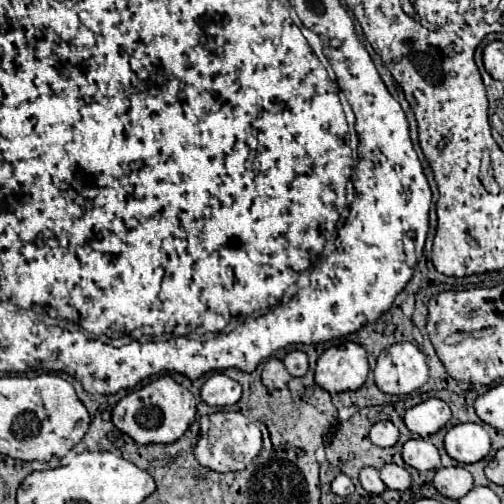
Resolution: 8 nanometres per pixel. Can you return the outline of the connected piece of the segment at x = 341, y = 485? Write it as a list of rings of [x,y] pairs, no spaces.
[[[338,475],[334,481],[332,481],[332,491],[336,495],[342,495],[342,497],[348,497],[350,493],[354,493],[354,483],[348,475]]]

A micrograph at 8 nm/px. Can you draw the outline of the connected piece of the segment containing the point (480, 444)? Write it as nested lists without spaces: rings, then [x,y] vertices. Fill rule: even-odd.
[[[460,423],[446,435],[446,451],[458,463],[476,463],[490,453],[490,437],[482,425]]]

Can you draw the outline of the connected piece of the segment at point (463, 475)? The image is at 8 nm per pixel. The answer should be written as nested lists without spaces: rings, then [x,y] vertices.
[[[442,467],[434,477],[434,487],[448,499],[460,499],[474,487],[474,483],[464,467]]]

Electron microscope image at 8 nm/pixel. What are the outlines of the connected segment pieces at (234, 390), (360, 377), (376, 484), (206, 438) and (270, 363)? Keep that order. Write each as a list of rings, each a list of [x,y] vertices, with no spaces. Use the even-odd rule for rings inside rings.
[[[216,373],[212,375],[204,385],[202,385],[202,401],[212,405],[212,407],[226,407],[226,405],[234,405],[242,395],[242,387],[238,385],[238,381],[226,377],[224,373]]]
[[[344,341],[326,349],[316,365],[316,383],[328,393],[356,391],[368,377],[368,359],[362,345]]]
[[[366,467],[366,469],[360,471],[360,483],[362,483],[362,487],[364,487],[368,493],[380,495],[380,493],[386,491],[386,485],[384,485],[384,481],[380,479],[378,469],[372,469],[372,467]]]
[[[216,411],[200,419],[200,437],[194,447],[194,457],[202,467],[218,473],[246,469],[262,449],[262,433],[254,421],[238,411]]]
[[[268,359],[262,369],[262,383],[268,389],[284,389],[290,381],[290,373],[286,371],[284,363],[280,359]]]

